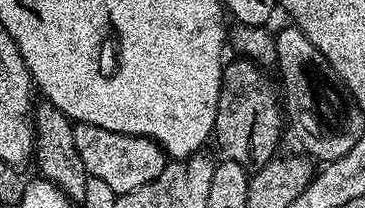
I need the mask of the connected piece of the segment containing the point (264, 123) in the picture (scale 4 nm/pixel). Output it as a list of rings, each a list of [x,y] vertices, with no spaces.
[[[233,58],[221,69],[221,93],[215,110],[215,122],[213,123],[213,136],[215,144],[221,147],[221,156],[226,160],[234,160],[246,170],[256,170],[264,166],[268,160],[278,155],[277,143],[281,140],[281,124],[283,128],[283,108],[279,103],[275,84],[269,81],[269,76],[264,67],[244,58]]]

